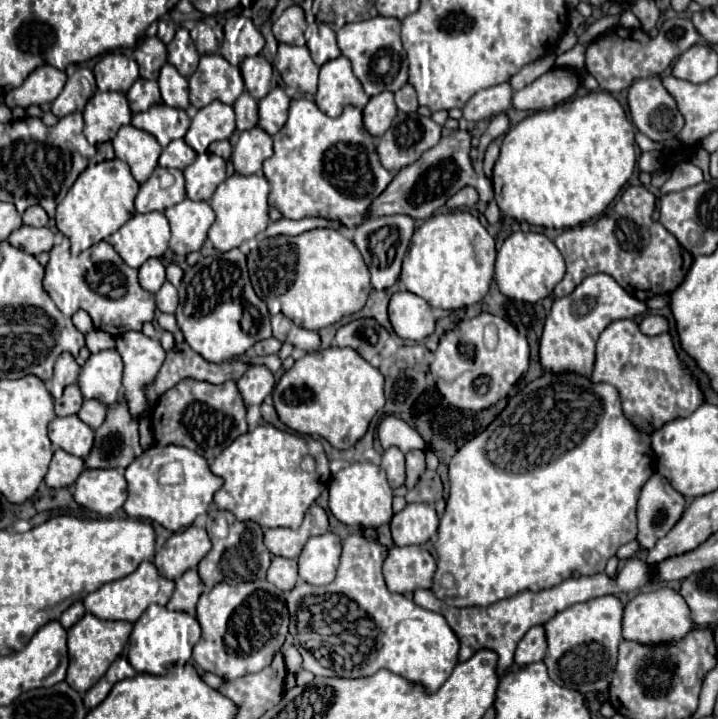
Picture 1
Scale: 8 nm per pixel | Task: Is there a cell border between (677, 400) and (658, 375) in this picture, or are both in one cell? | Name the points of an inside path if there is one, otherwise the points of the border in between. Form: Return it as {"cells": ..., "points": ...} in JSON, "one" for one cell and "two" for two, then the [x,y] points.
{"cells":"one","points":[[667,390]]}

